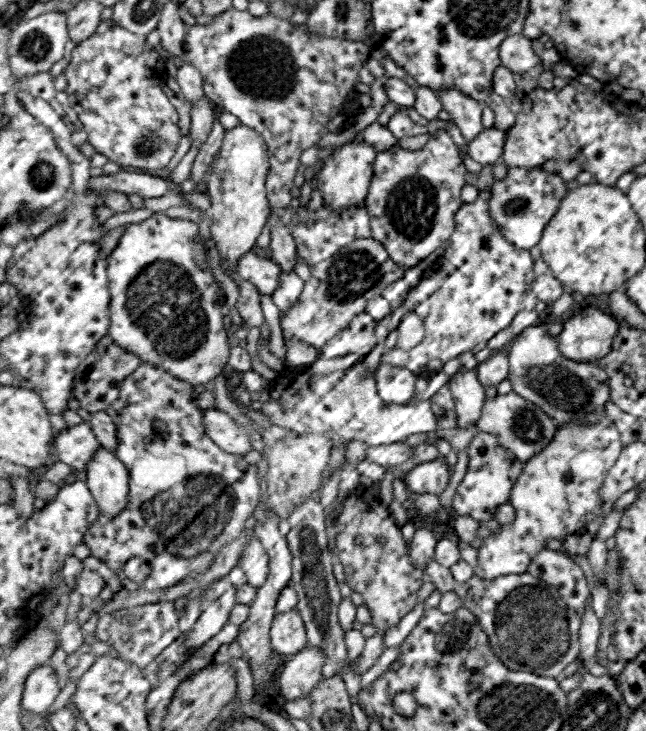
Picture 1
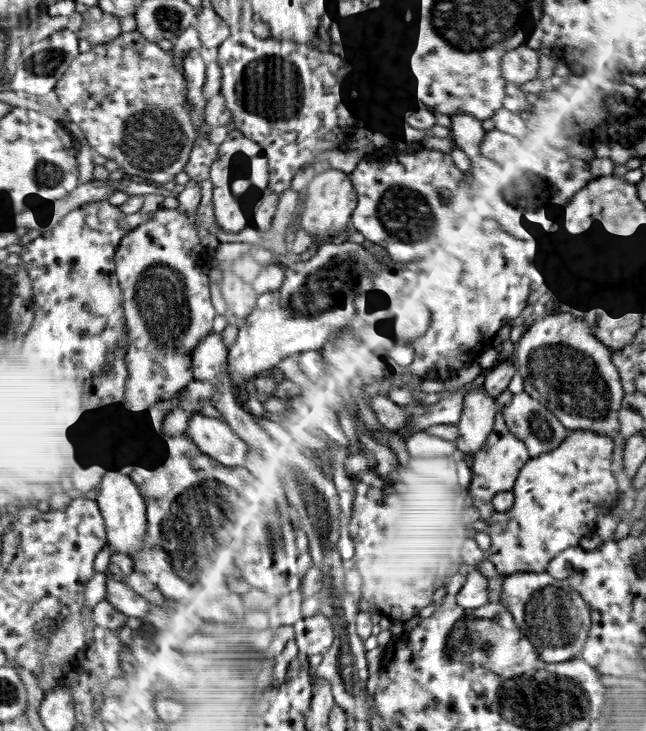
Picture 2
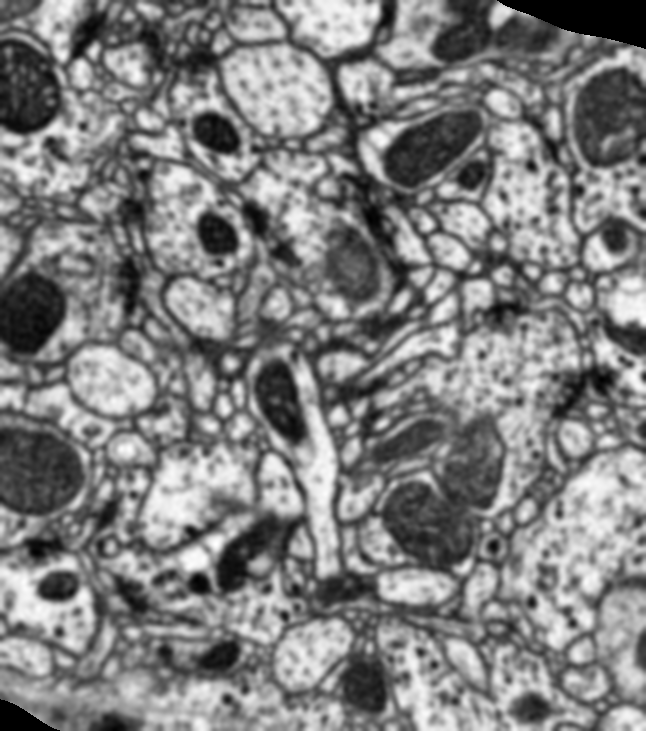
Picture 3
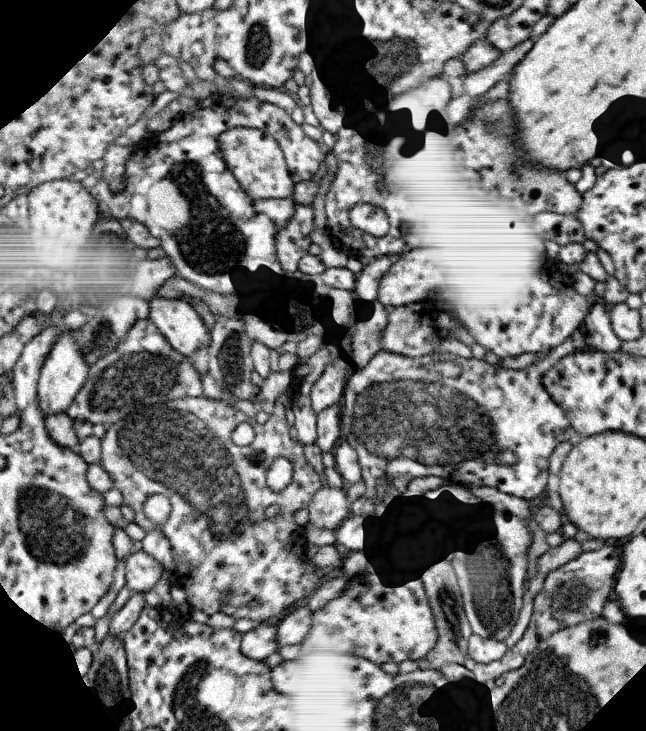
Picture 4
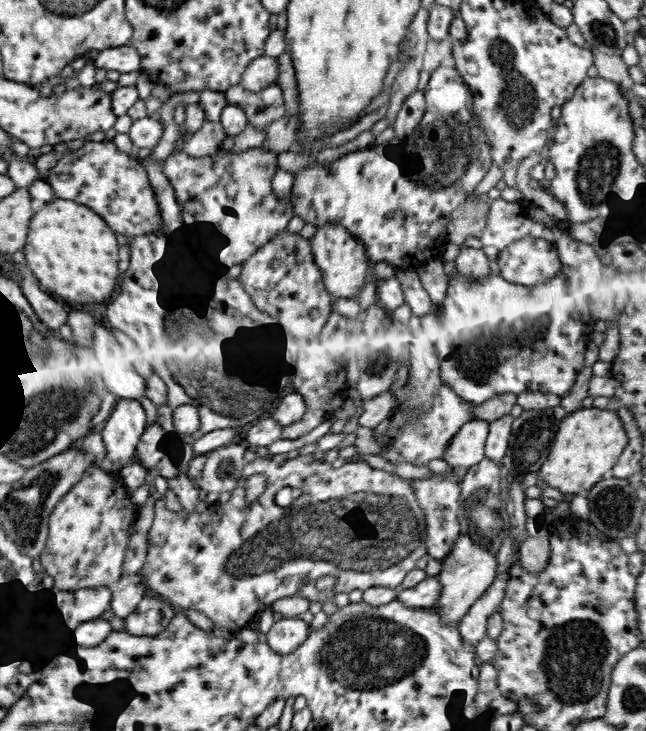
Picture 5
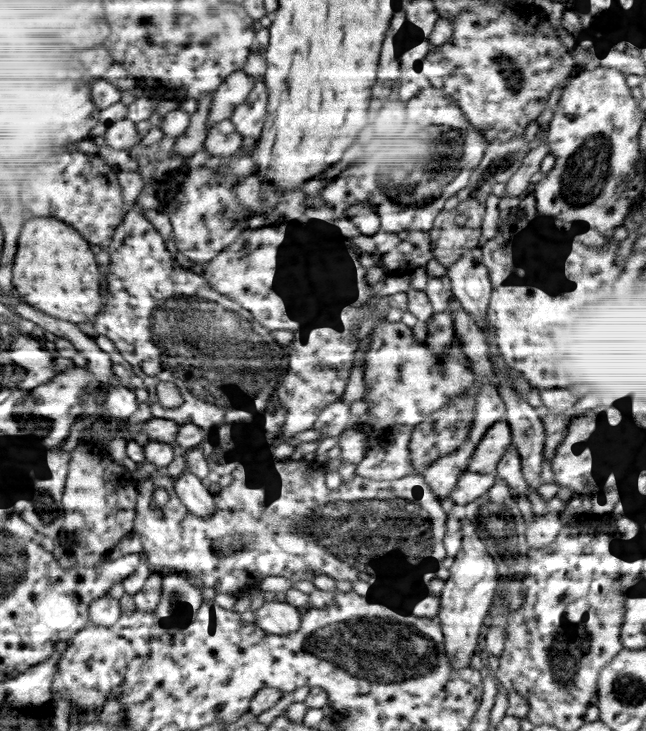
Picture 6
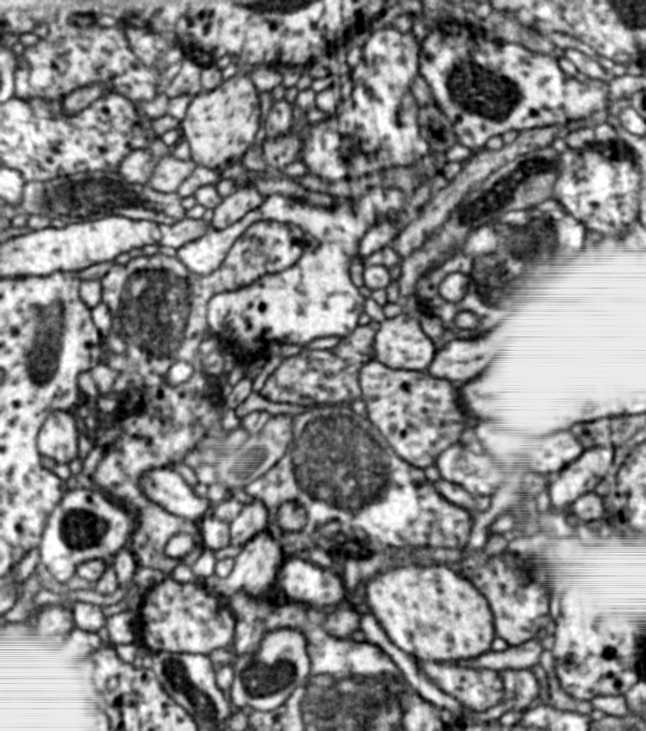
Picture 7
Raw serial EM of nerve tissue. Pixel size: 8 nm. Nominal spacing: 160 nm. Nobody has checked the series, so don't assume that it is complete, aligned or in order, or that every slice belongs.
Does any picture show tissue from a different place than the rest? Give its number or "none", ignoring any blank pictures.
none

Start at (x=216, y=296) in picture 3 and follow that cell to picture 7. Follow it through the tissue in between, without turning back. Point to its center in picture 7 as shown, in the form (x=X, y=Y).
(x=399, y=345)

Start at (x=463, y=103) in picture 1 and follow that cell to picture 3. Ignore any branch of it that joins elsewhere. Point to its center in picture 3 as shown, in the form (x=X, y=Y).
(x=340, y=234)

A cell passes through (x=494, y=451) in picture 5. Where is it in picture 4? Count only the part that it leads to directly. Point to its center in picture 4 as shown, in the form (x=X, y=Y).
(x=153, y=275)

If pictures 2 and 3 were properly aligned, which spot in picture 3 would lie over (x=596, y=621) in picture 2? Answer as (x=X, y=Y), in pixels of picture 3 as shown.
(x=640, y=205)

